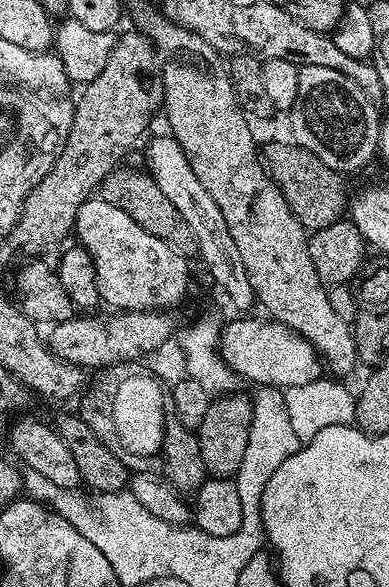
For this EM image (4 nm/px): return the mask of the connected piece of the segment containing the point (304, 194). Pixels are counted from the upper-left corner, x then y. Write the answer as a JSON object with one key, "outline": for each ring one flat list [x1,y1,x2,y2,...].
{"outline":[[295,142,289,144,264,145,263,156,267,161,267,171,279,186,283,198,287,198,287,206,299,218,299,222,307,230,316,230,323,226,331,226,342,219,347,212,347,197,342,173,331,170,311,150,299,146]]}

